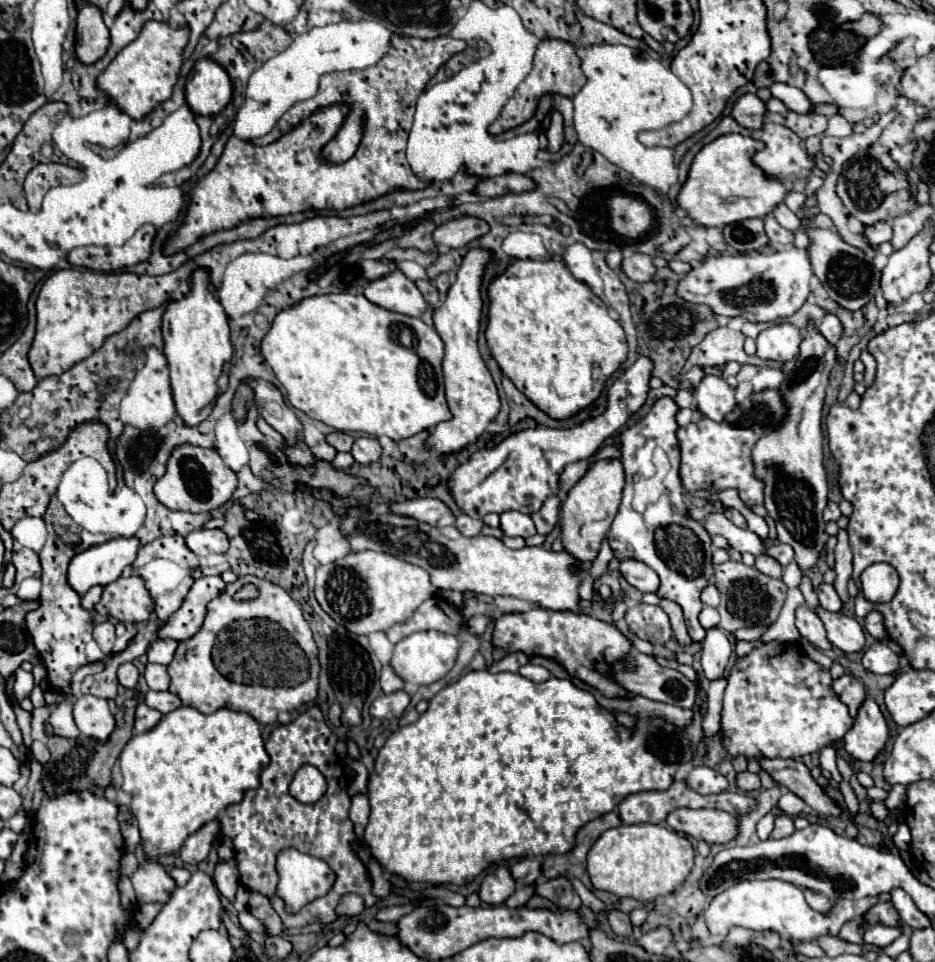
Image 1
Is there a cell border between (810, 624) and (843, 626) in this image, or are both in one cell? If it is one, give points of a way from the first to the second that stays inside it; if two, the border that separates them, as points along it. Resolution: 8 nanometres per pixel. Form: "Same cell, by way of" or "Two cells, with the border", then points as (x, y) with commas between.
Two cells, with the border (815, 609), (816, 614), (818, 614), (820, 620), (822, 620), (822, 622), (824, 623), (828, 640), (832, 643), (834, 650)

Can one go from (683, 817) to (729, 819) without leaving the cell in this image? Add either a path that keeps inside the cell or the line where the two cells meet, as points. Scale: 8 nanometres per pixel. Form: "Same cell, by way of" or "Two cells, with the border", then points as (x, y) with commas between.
Same cell, by way of (706, 816)

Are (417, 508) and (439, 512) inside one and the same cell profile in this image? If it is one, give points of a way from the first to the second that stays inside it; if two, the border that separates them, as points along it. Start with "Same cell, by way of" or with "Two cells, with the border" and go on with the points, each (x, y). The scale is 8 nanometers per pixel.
Same cell, by way of (419, 512)

